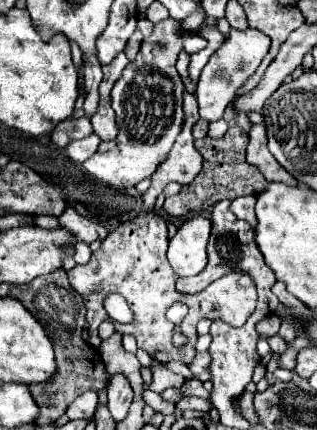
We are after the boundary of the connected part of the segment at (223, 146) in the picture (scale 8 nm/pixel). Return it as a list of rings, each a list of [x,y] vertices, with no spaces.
[[[238,132],[238,136],[226,134],[220,140],[214,140],[210,136],[206,136],[202,140],[196,140],[196,148],[204,156],[202,172],[198,174],[198,178],[194,178],[192,184],[184,186],[180,190],[180,194],[168,196],[166,202],[164,202],[164,210],[170,216],[186,216],[188,212],[206,210],[208,206],[214,206],[222,198],[230,198],[232,200],[232,198],[248,196],[248,194],[262,194],[266,190],[268,182],[258,172],[258,168],[254,168],[254,166],[250,166],[246,162],[246,158],[244,158],[246,146],[248,146],[248,138],[242,132]]]

